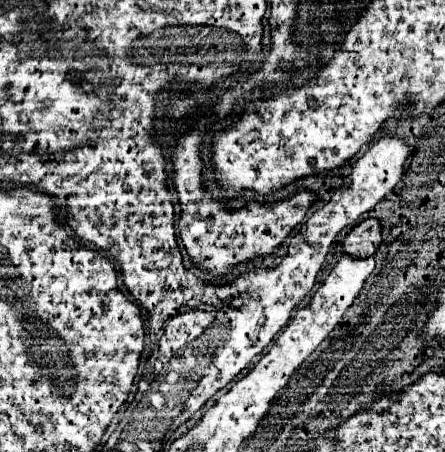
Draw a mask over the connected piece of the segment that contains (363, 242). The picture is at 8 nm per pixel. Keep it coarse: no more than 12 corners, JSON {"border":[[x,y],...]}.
{"border":[[377,218],[357,224],[343,240],[351,256],[371,256],[381,244]]}

